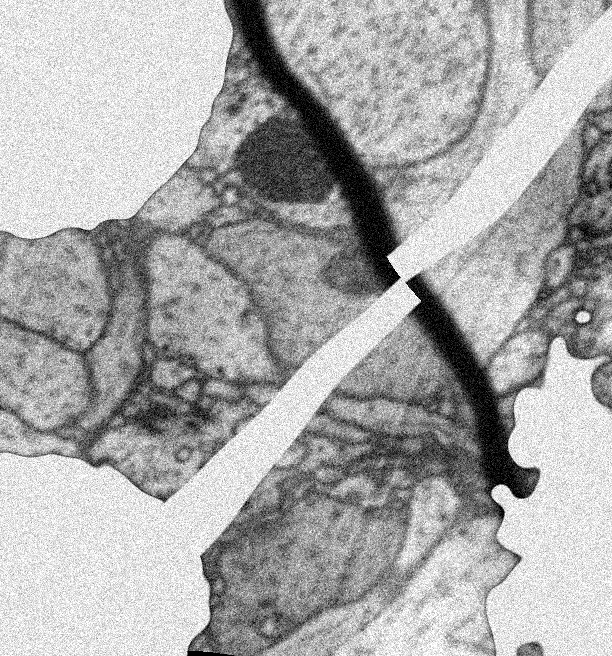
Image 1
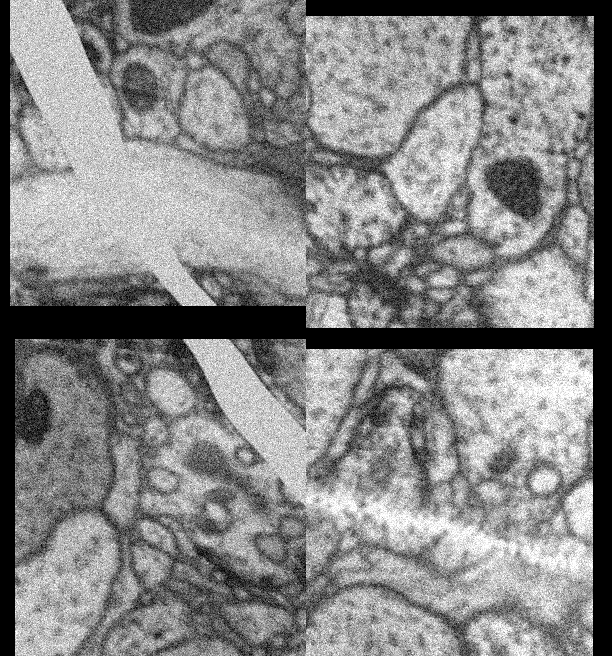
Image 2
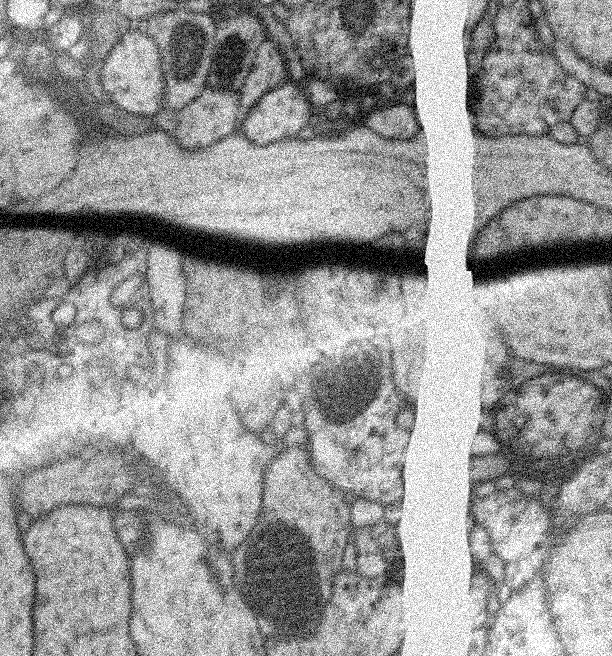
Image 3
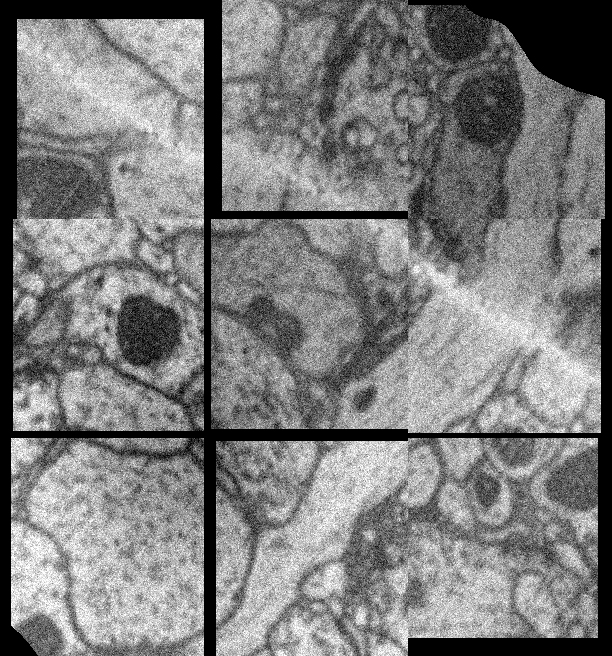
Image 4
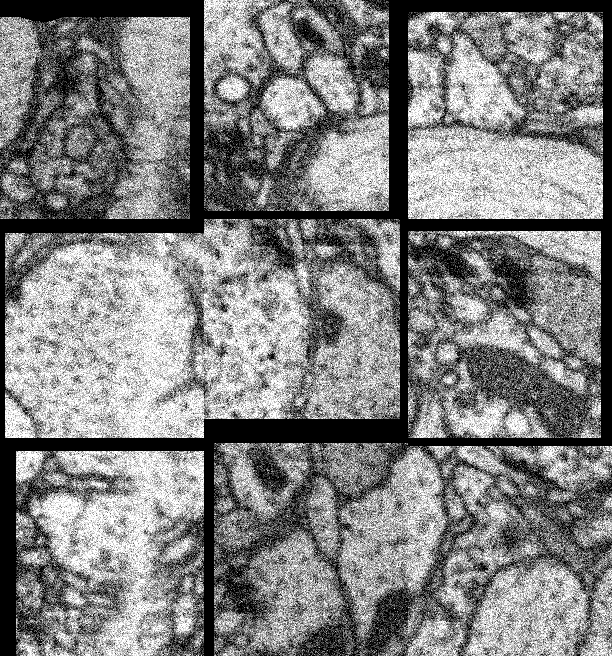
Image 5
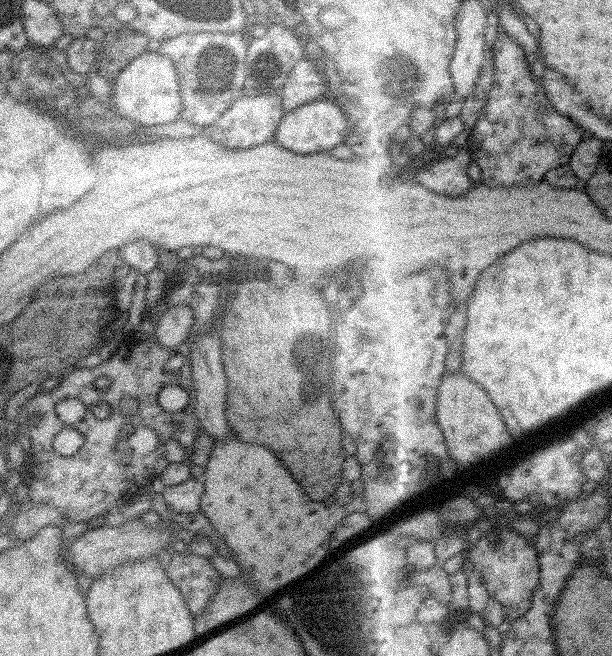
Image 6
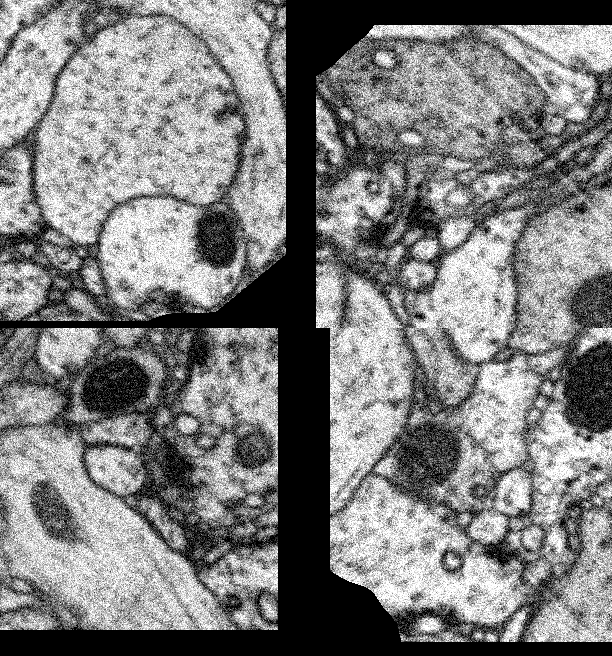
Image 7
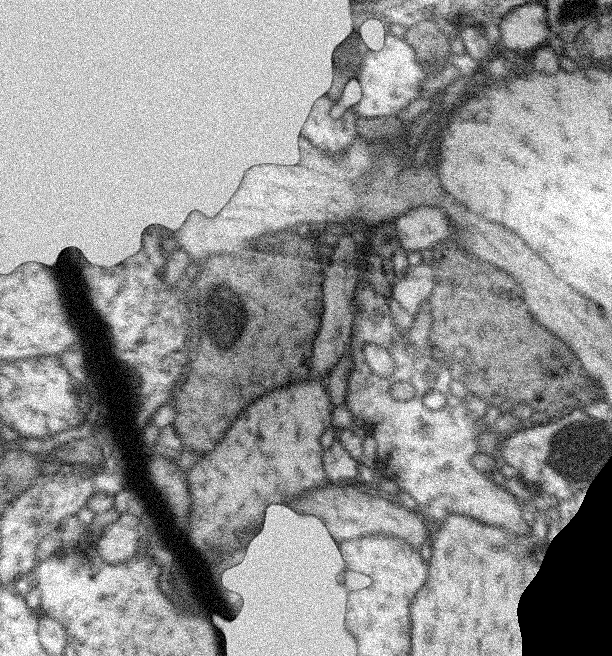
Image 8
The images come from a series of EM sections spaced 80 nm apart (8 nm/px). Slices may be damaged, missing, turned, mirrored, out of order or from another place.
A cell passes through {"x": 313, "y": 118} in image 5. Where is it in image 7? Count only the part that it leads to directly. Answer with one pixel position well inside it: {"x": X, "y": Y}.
{"x": 120, "y": 470}

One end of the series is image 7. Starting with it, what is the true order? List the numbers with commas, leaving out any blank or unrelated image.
7, 1, 8, 3, 6, 4, 2, 5

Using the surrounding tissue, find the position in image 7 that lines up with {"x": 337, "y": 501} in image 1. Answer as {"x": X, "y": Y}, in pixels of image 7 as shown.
{"x": 489, "y": 137}

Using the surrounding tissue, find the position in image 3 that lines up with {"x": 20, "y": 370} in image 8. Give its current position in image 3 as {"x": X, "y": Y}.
{"x": 570, "y": 382}

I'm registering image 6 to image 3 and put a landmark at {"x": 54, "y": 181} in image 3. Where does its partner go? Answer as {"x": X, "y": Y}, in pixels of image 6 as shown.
{"x": 86, "y": 198}

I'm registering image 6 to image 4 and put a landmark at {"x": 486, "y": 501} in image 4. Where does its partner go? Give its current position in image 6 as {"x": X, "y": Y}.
{"x": 278, "y": 56}

